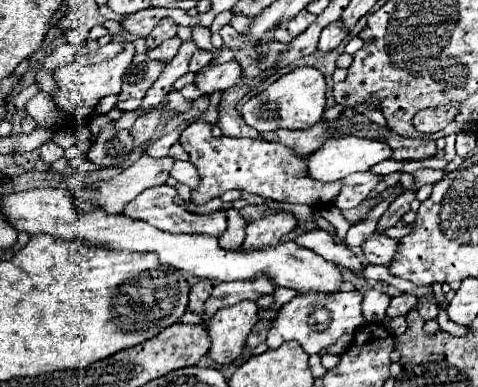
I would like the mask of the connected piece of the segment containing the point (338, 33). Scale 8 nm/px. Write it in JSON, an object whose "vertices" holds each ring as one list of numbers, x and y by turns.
{"vertices":[[335,20,333,24,329,24,329,26,321,32,319,50,321,50,321,52,331,52,331,50,335,50,347,36,349,36,349,30,343,26,341,20]]}

